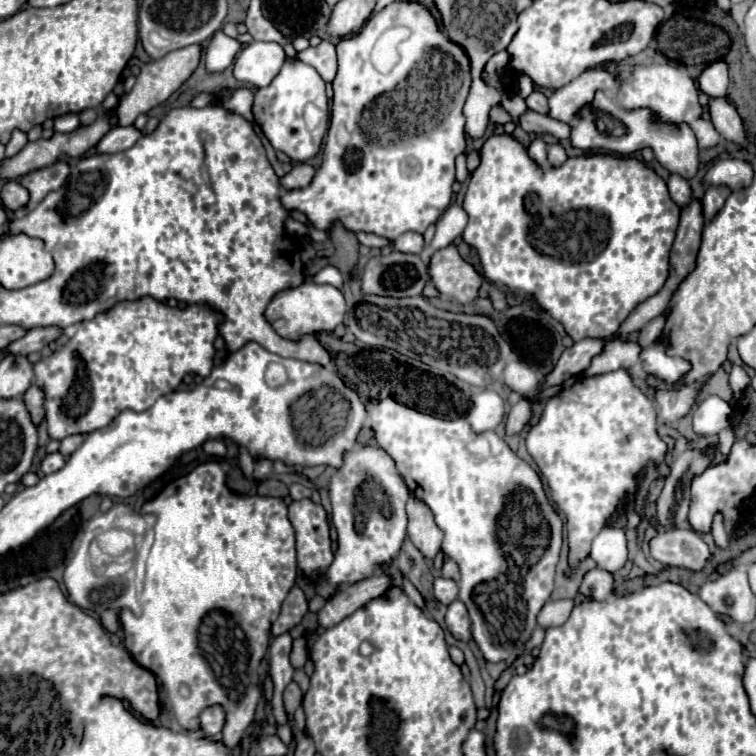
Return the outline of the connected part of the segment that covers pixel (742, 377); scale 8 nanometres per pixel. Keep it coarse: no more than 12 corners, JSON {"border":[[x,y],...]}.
{"border":[[732,367],[730,387],[738,397],[750,385],[742,367]]}

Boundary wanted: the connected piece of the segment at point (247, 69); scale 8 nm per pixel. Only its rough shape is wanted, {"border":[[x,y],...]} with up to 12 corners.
{"border":[[252,41],[236,55],[234,77],[260,89],[286,57],[280,43]]}

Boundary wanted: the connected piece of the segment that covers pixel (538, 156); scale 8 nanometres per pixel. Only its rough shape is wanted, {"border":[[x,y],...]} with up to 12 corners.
{"border":[[534,139],[528,153],[536,163],[546,163],[546,143]]}

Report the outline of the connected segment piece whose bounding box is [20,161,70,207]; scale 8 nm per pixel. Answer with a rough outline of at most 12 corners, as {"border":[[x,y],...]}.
{"border":[[56,161],[24,175],[36,207],[50,191],[60,189],[70,173],[68,163]]}

